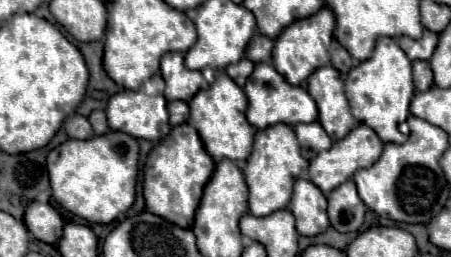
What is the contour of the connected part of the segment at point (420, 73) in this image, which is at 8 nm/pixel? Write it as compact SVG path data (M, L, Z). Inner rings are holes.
M412 62L414 64L414 86L416 90L428 90L434 84L434 74L430 70L428 62Z

